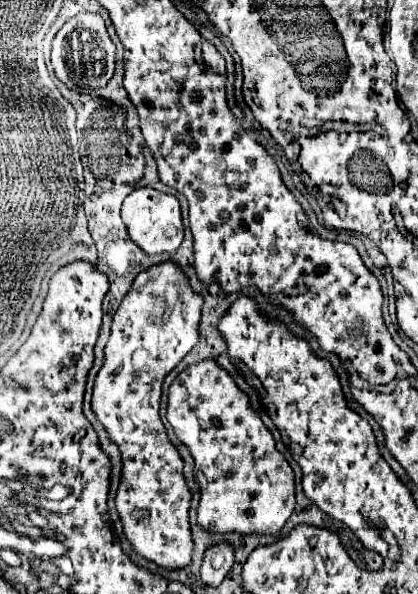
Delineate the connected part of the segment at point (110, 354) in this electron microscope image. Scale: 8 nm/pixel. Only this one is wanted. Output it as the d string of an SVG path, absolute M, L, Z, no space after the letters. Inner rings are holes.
M166 261L162 265L150 267L148 271L142 271L114 315L112 333L104 349L104 365L98 371L98 377L94 383L94 395L92 395L92 411L96 419L104 425L108 439L118 445L122 455L122 475L120 475L120 485L118 485L114 503L124 527L124 535L130 541L136 555L168 571L184 569L192 563L194 543L192 543L192 533L188 523L188 507L190 507L192 495L184 481L184 473L182 473L184 463L178 451L174 449L174 445L168 441L166 429L158 415L160 387L164 377L174 369L174 365L178 365L180 359L196 345L200 309L202 309L202 297L192 293L186 277L174 263ZM170 283L176 283L178 287L178 299L176 299L176 305L172 307L164 299L166 287Z

